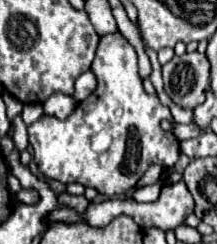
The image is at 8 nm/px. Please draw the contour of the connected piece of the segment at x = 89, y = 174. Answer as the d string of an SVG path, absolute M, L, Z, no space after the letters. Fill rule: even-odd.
M121 31L101 37L95 59L91 63L91 71L97 77L97 89L85 101L81 101L65 121L43 115L41 119L37 119L35 123L27 127L27 133L29 133L29 143L33 147L33 159L39 171L47 179L57 179L61 183L81 183L83 187L95 187L99 193L111 197L111 195L121 195L133 189L137 179L151 165L177 163L181 149L179 149L177 137L171 131L165 131L161 127L161 121L173 119L169 107L165 107L157 95L147 95L143 91L143 83L137 75L137 53L133 45L129 45L129 41L121 35ZM101 133L107 133L111 141L103 151L97 151L93 141Z

